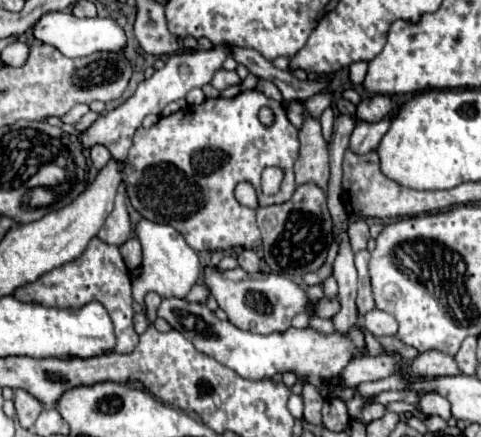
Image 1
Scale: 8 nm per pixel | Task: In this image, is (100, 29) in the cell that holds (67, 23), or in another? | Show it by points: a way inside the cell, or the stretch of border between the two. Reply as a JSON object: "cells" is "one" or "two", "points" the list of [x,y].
{"cells":"one","points":[[84,29]]}

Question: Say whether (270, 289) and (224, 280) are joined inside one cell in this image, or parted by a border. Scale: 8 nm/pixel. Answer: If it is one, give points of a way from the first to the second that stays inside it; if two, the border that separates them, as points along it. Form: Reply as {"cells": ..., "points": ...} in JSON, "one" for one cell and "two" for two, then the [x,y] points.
{"cells":"one","points":[[245,284]]}

